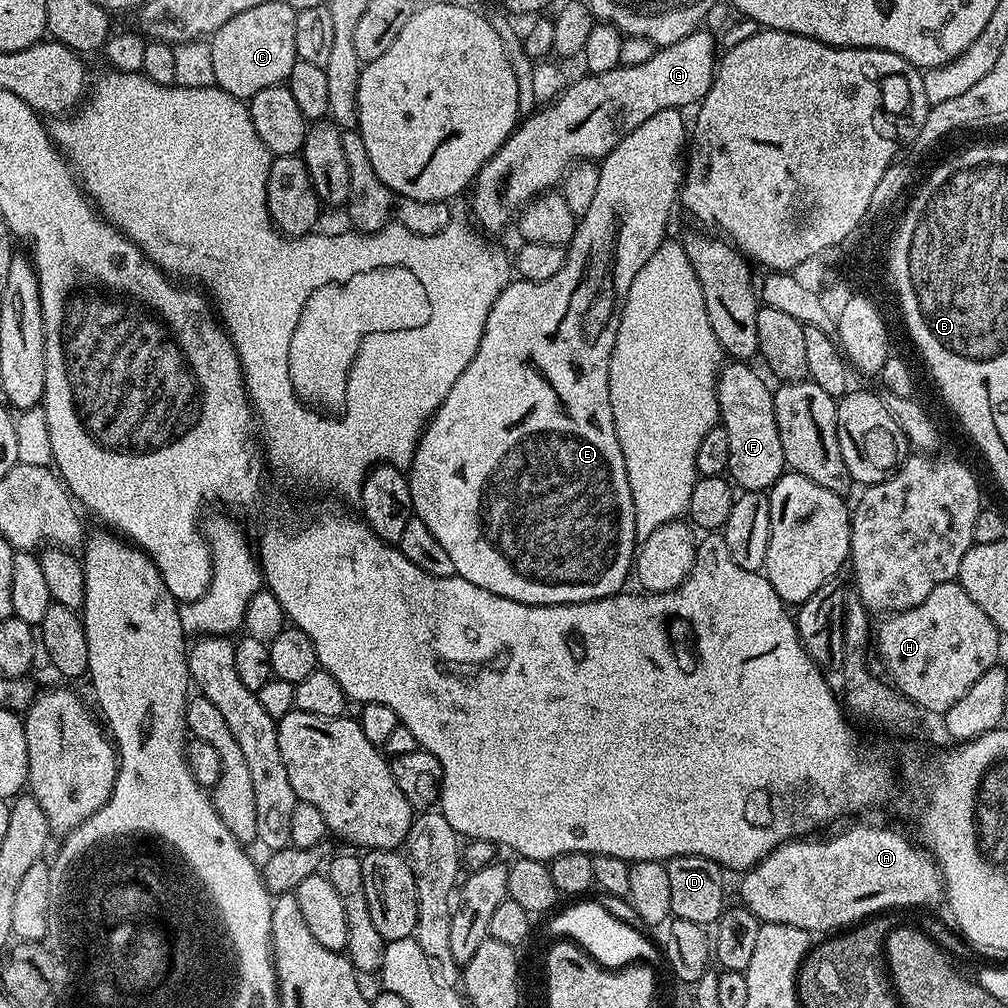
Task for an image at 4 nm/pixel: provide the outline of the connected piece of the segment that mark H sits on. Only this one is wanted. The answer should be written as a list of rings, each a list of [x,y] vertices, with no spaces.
[[[959,582],[934,586],[918,606],[881,620],[880,629],[874,632],[874,648],[884,659],[887,679],[917,709],[948,712],[986,670],[997,667],[1002,633]]]

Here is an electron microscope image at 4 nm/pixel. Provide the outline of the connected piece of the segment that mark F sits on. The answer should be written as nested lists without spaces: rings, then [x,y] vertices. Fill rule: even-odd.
[[[728,362],[721,367],[716,378],[716,397],[720,418],[726,435],[730,437],[730,462],[727,475],[737,489],[746,492],[764,492],[771,489],[779,476],[784,475],[786,465],[782,454],[782,438],[778,434],[778,422],[774,418],[773,389],[752,369],[748,362]]]

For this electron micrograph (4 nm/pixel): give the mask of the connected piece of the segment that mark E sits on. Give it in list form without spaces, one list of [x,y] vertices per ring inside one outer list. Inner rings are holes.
[[[678,108],[658,110],[658,114],[646,118],[642,126],[634,129],[609,156],[604,157],[599,165],[600,177],[598,190],[594,190],[594,202],[590,202],[584,215],[579,217],[576,232],[566,245],[564,265],[558,270],[558,274],[554,274],[554,278],[516,278],[506,285],[502,294],[498,294],[486,318],[476,357],[472,359],[470,366],[466,366],[466,370],[462,370],[458,382],[454,382],[450,394],[446,394],[442,406],[433,414],[424,433],[420,435],[411,469],[407,473],[415,519],[426,522],[430,534],[434,534],[438,542],[442,542],[446,554],[450,554],[450,562],[454,562],[457,576],[461,576],[466,582],[474,582],[474,586],[482,586],[482,590],[490,590],[490,594],[498,594],[502,598],[523,604],[581,604],[587,600],[601,600],[621,591],[622,566],[624,562],[633,561],[638,541],[626,466],[620,459],[618,434],[612,431],[614,414],[610,406],[608,367],[616,341],[618,309],[622,298],[632,285],[634,274],[665,243],[664,231],[668,228],[668,215],[671,214],[672,207],[677,207],[678,204],[686,167],[684,115]]]

